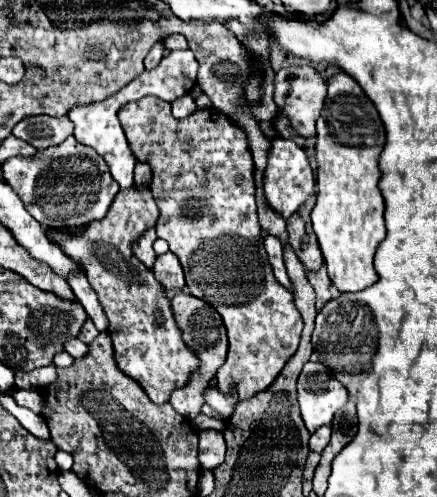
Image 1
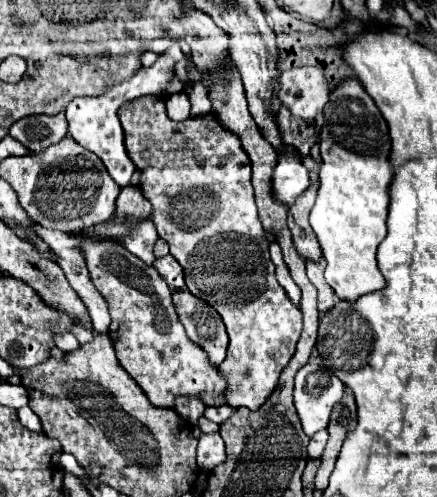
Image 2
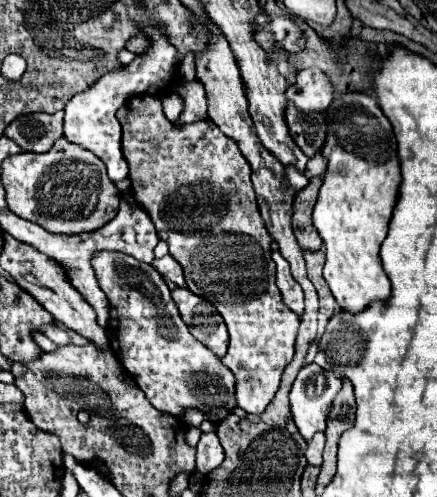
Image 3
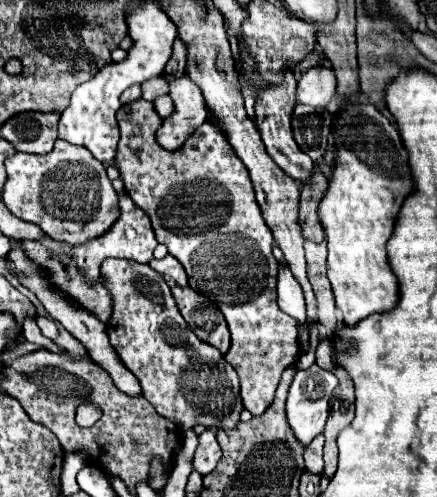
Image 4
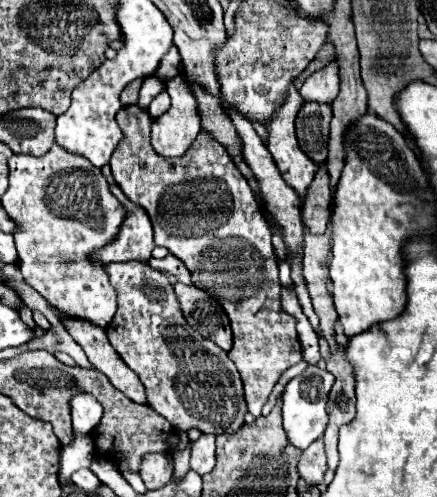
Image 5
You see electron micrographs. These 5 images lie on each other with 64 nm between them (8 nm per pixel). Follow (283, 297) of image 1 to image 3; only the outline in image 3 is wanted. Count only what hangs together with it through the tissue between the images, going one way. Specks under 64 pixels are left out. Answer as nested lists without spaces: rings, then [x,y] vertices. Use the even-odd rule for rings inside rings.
[[[134,96],[116,112],[116,116],[122,124],[122,152],[130,166],[132,194],[152,218],[158,238],[168,242],[170,254],[184,268],[186,286],[196,296],[214,304],[224,318],[230,332],[230,346],[222,362],[236,378],[236,402],[242,410],[260,414],[274,398],[282,370],[294,356],[300,316],[282,302],[282,294],[274,280],[276,268],[270,258],[272,236],[268,236],[264,220],[260,220],[250,182],[250,164],[242,156],[236,140],[222,134],[210,118],[194,124],[172,124],[164,116],[158,96]]]

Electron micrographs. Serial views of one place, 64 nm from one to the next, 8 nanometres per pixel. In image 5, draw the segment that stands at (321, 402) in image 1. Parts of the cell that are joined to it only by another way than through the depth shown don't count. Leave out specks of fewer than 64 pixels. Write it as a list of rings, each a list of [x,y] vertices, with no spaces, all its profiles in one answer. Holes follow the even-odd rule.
[[[308,366],[306,372],[300,376],[292,378],[282,394],[284,406],[282,406],[282,420],[284,420],[284,430],[288,434],[288,440],[296,448],[308,448],[316,438],[324,434],[324,428],[328,424],[328,412],[326,412],[326,400],[328,392],[334,386],[334,376],[328,370],[322,370],[318,366]]]

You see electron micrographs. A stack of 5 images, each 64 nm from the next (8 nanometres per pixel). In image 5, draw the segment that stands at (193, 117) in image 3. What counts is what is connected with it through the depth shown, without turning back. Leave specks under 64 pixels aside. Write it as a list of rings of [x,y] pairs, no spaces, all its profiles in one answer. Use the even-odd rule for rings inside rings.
[[[184,76],[168,80],[166,92],[172,98],[172,106],[166,114],[154,120],[152,146],[160,154],[176,158],[188,150],[200,132],[200,110]]]

